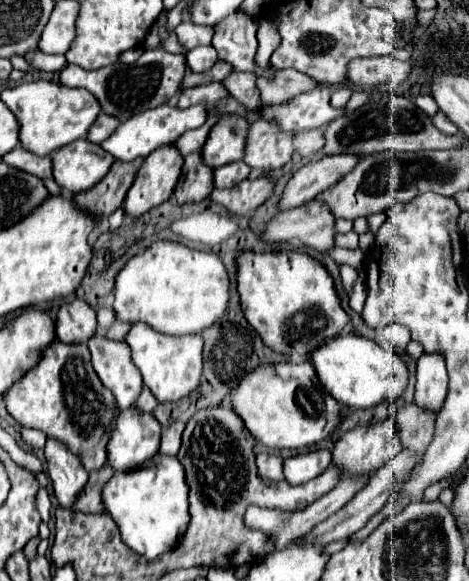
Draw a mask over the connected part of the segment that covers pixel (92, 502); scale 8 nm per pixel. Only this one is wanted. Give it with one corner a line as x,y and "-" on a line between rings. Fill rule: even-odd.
105,466
103,470
97,470
95,474
89,474
89,482
83,490
83,494
79,496
79,500
75,502
77,512
105,512
103,506
103,486
109,482
109,478
113,476
113,468

